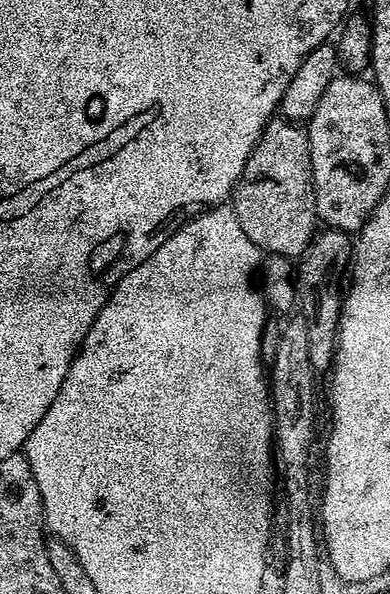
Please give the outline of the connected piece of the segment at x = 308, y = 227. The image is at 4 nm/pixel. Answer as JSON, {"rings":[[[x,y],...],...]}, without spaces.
{"rings":[[[273,117],[266,125],[262,137],[254,145],[250,157],[246,161],[246,169],[242,169],[242,177],[230,196],[230,206],[242,233],[261,252],[272,257],[283,257],[289,261],[300,257],[311,245],[313,236],[318,231],[316,214],[316,194],[312,184],[312,162],[308,148],[308,132],[301,124],[291,119]]]}

